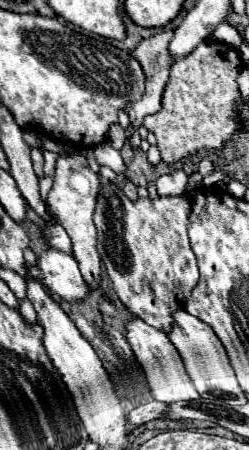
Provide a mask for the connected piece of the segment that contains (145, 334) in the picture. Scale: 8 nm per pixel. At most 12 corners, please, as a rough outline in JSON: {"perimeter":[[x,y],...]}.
{"perimeter":[[138,318],[128,338],[156,400],[200,398],[166,332]]}

